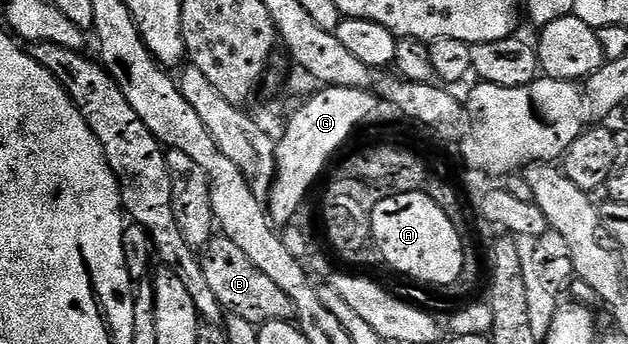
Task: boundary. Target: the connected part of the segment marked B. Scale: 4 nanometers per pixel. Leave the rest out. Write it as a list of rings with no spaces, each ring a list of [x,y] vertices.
[[[214,237],[202,251],[202,262],[206,281],[213,291],[214,297],[218,297],[221,307],[225,312],[245,318],[246,321],[255,325],[265,323],[282,323],[291,320],[296,315],[296,306],[290,301],[234,241],[223,237]]]

